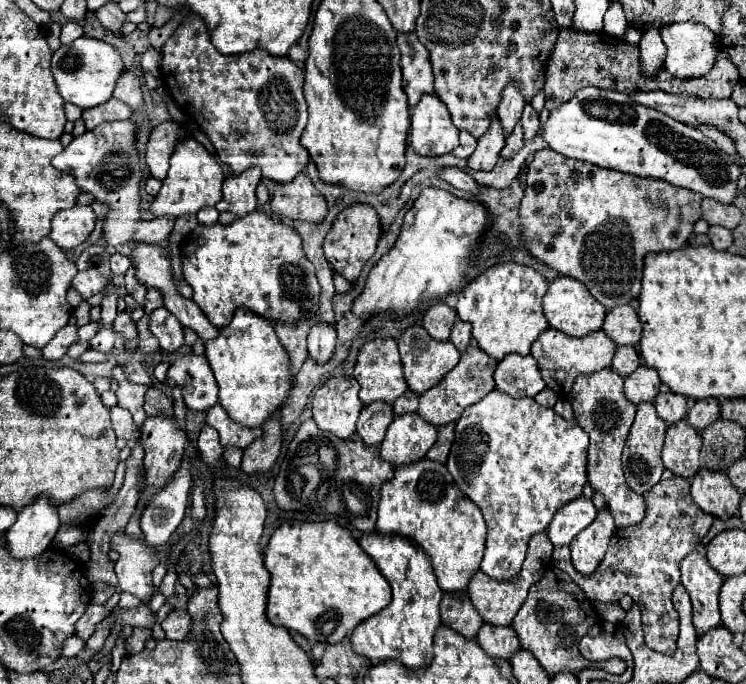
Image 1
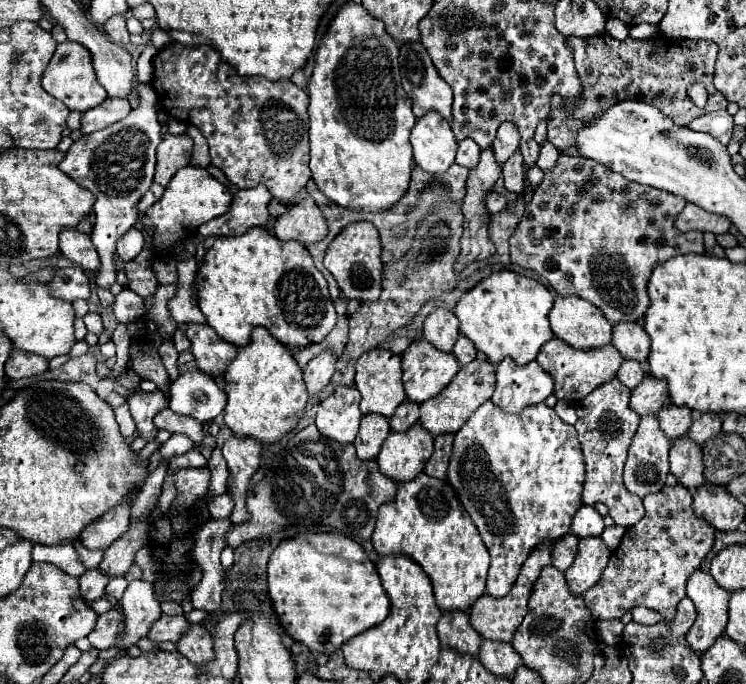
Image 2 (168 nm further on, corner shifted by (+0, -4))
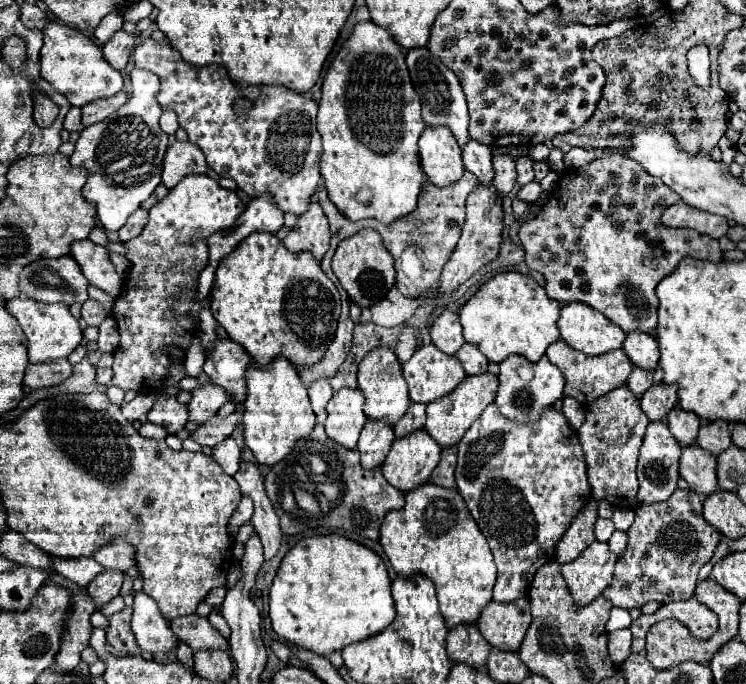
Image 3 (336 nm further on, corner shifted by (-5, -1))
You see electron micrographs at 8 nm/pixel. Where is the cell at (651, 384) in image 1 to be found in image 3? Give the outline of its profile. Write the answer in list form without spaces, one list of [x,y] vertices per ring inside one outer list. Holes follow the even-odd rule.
[[[654,384],[642,398],[640,406],[650,420],[664,420],[672,408],[678,406],[676,386]]]

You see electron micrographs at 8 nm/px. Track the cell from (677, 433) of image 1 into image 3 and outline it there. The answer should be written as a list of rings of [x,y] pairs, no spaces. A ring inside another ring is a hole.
[[[696,444],[682,448],[680,476],[690,484],[690,490],[694,490],[696,494],[708,496],[718,490],[716,458]]]

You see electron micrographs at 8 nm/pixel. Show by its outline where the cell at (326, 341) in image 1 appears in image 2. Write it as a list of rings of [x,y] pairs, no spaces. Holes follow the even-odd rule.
[[[323,351],[315,359],[311,359],[303,369],[303,381],[307,385],[309,395],[319,395],[323,387],[331,381],[331,375],[335,373],[337,355],[333,351]]]

